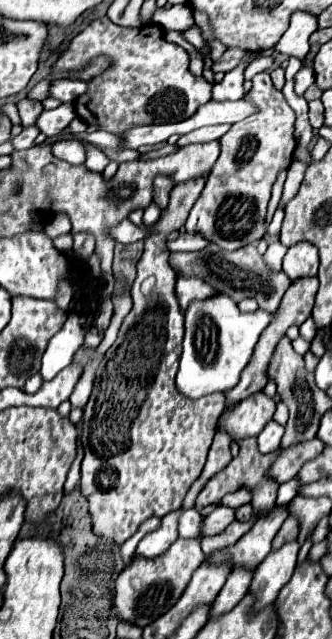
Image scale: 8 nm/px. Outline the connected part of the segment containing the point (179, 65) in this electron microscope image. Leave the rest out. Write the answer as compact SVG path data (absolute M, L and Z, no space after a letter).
M107 17L95 19L77 37L73 37L73 41L69 43L69 49L55 61L53 71L81 71L83 65L87 65L87 61L91 61L91 57L97 57L97 55L107 55L113 61L113 65L103 75L89 81L87 95L75 101L75 111L79 119L85 119L85 113L91 113L95 117L95 123L103 125L105 131L123 131L123 129L129 129L131 125L183 121L195 115L195 111L203 103L211 101L213 83L209 83L205 77L195 77L189 71L189 55L185 53L185 49L173 43L167 43L164 39L164 31L158 25L149 23L141 29L129 29L129 27L113 25Z

